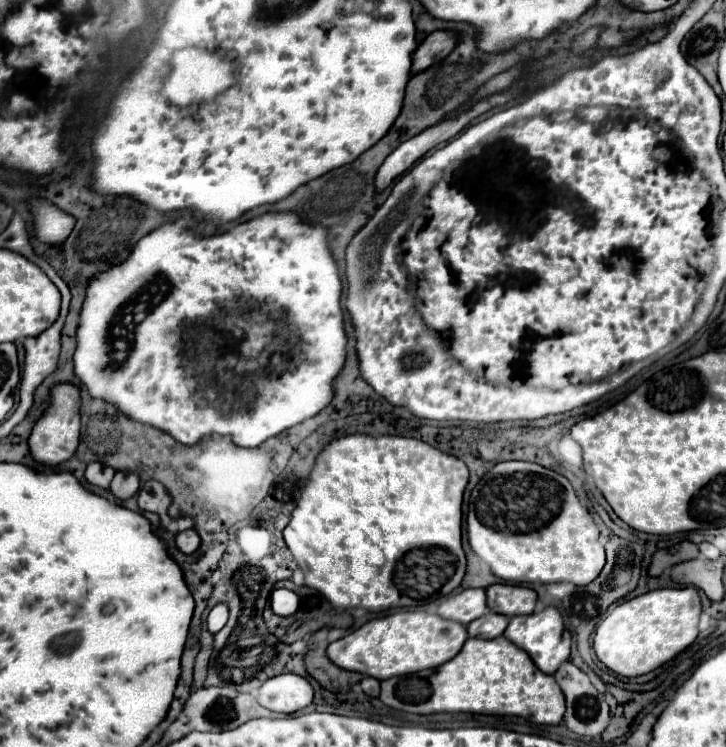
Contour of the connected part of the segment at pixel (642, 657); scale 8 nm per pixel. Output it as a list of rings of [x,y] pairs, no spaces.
[[[662,588],[618,604],[596,628],[594,650],[598,660],[612,672],[634,678],[648,674],[686,650],[698,636],[702,606],[696,588]]]

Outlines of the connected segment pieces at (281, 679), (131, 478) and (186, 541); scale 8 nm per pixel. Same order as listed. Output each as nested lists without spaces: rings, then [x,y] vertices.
[[[280,674],[266,680],[260,686],[258,702],[280,714],[292,714],[296,710],[306,708],[314,698],[314,690],[310,682],[296,674]]]
[[[126,470],[116,472],[110,484],[110,490],[116,498],[130,498],[132,494],[138,492],[138,488],[140,488],[140,476],[136,472],[126,472]]]
[[[188,528],[176,536],[176,544],[184,554],[194,554],[200,548],[200,536],[194,528]]]

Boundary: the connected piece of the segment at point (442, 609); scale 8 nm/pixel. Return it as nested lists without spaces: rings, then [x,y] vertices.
[[[468,588],[456,594],[448,594],[442,598],[438,606],[438,614],[442,618],[462,622],[464,626],[472,620],[484,616],[488,612],[486,606],[486,592],[482,588]]]

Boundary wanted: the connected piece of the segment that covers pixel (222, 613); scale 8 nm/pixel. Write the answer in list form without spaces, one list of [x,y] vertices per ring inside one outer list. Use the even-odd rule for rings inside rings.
[[[218,602],[218,604],[210,610],[210,614],[208,614],[208,618],[206,618],[208,630],[210,630],[212,634],[216,634],[216,632],[226,624],[226,620],[228,620],[228,606],[226,606],[224,602]]]

